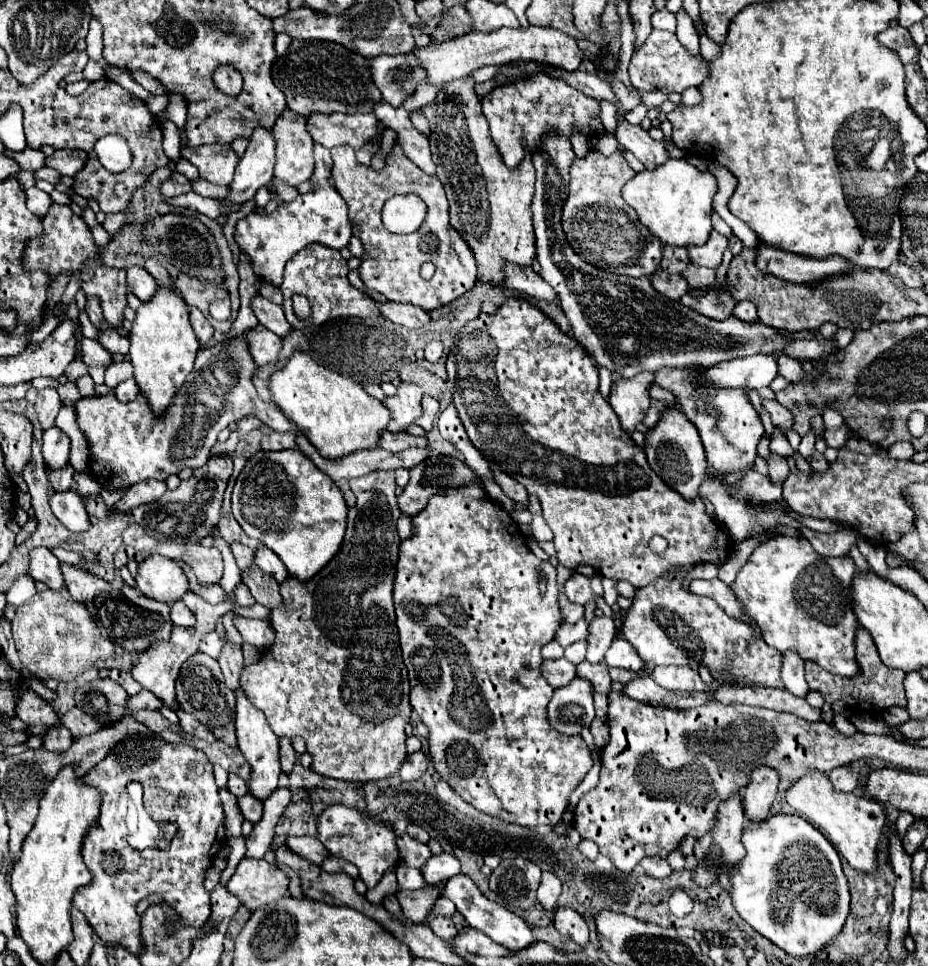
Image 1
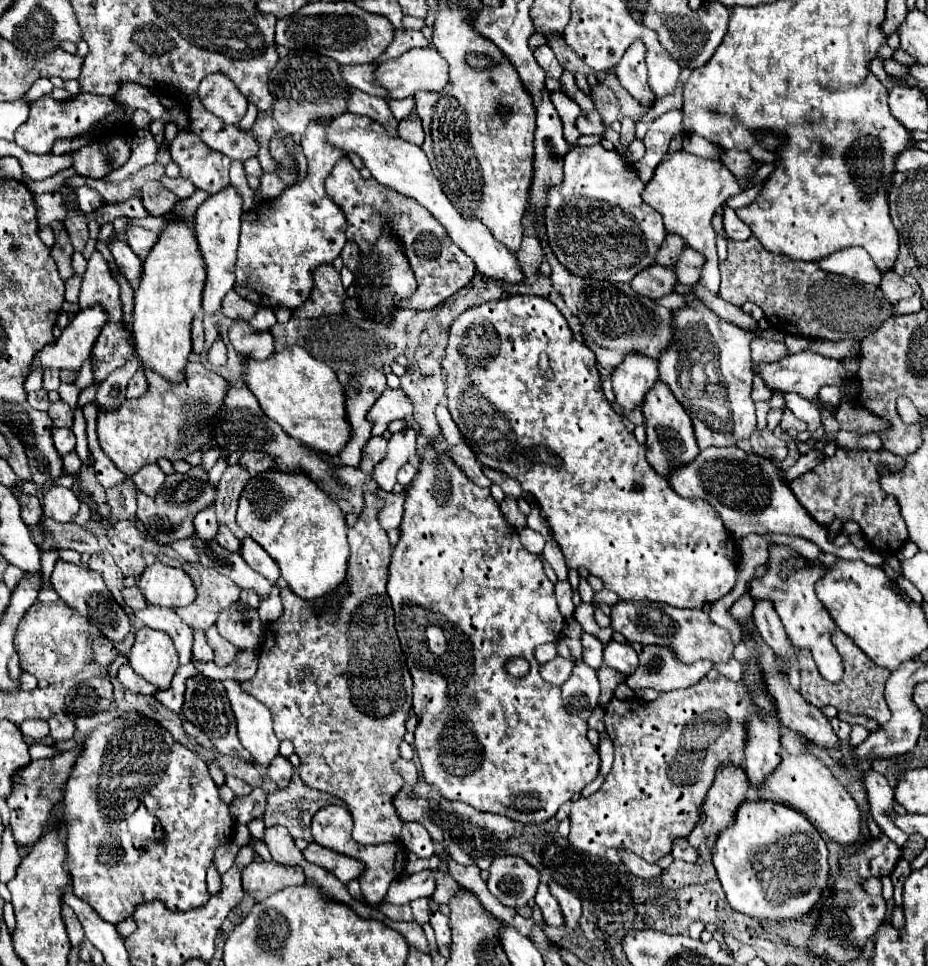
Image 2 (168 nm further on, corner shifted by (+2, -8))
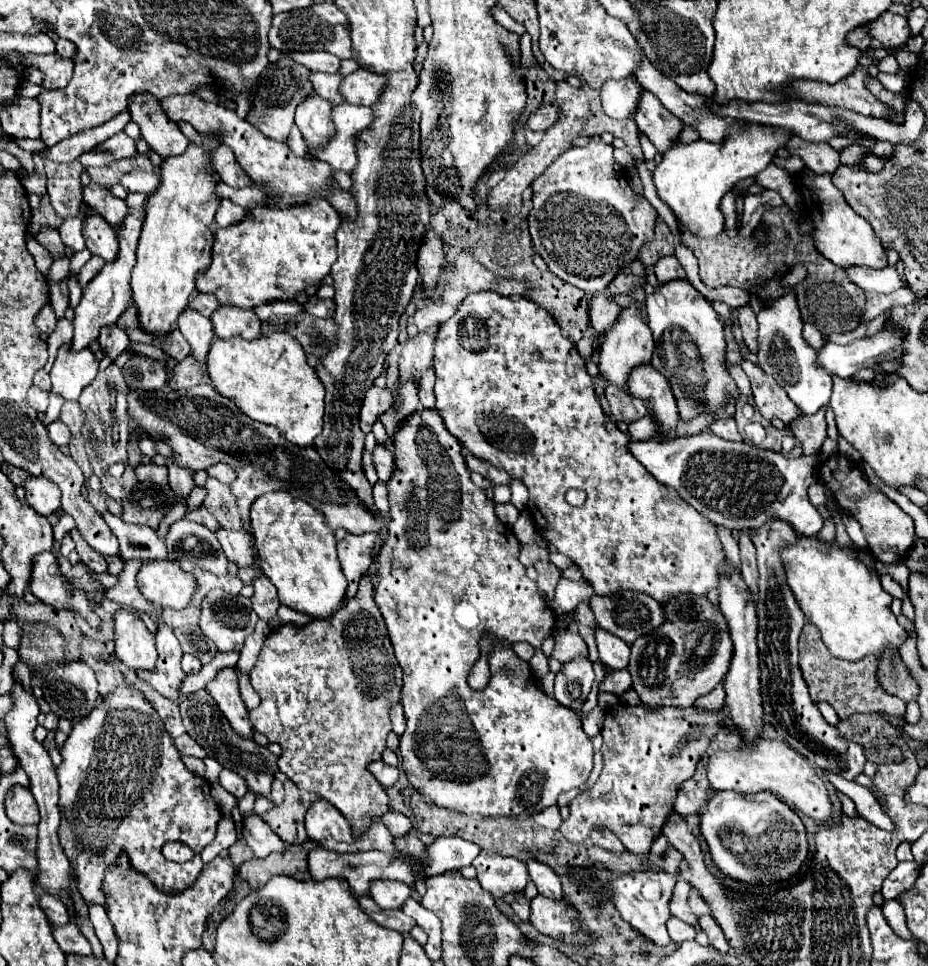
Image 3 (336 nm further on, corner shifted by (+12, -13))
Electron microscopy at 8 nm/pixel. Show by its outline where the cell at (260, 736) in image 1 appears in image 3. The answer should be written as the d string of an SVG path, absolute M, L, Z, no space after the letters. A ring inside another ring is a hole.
M222 668L212 682L204 686L208 694L214 698L218 708L224 712L232 728L240 736L252 736L252 724L248 718L248 710L240 698L238 674L234 668Z

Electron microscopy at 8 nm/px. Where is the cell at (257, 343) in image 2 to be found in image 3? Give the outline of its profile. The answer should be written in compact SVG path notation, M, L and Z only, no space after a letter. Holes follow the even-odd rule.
M222 304L218 310L214 310L214 316L210 318L214 324L214 332L220 338L230 338L234 334L254 340L260 336L260 318L254 310L248 308L234 308L232 304Z

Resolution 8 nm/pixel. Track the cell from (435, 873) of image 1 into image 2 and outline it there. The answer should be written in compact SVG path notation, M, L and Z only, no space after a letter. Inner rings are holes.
M424 869L420 873L408 875L408 877L398 877L392 881L384 903L392 905L406 905L418 897L428 897L434 893L436 887L436 873L430 869Z

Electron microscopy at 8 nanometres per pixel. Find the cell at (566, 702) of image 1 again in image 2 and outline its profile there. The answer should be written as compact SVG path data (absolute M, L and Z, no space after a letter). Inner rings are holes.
M578 661L570 679L560 687L562 689L562 703L564 709L580 719L588 719L598 705L600 685L596 671L588 667L584 661Z

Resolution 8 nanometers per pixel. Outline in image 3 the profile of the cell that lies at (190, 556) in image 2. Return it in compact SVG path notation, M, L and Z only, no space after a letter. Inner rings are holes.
M104 512L102 516L104 516L104 522L108 524L108 528L112 530L112 534L118 538L120 556L124 560L140 558L140 560L148 562L148 560L162 560L168 556L164 540L152 528L126 524L110 512Z

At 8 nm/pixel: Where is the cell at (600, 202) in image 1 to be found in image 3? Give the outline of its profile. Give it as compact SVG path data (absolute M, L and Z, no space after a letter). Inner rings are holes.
M592 136L584 148L570 148L560 154L534 182L532 182L532 210L528 214L530 236L536 252L544 258L550 272L560 280L584 290L588 296L604 292L610 280L618 274L622 266L636 260L640 248L654 238L656 210L642 196L636 194L628 184L628 172L622 168L614 156L612 146L600 136Z

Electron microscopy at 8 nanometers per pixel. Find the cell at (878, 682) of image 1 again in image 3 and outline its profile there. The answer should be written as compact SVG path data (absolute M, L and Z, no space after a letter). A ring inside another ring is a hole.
M806 624L800 634L800 668L804 674L804 680L810 688L810 696L814 702L828 702L838 716L844 720L858 712L878 712L878 714L890 714L902 718L902 712L906 712L906 702L900 698L888 696L880 684L876 682L876 656L866 656L866 660L838 660L830 656L828 648L820 640L818 628L814 624Z

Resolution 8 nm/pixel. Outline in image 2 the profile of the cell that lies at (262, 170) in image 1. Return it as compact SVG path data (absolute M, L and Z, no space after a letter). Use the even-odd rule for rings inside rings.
M228 185L220 193L208 197L194 215L194 233L206 263L206 285L202 297L202 309L206 313L218 313L222 297L234 287L234 263L242 213L242 195L232 185Z

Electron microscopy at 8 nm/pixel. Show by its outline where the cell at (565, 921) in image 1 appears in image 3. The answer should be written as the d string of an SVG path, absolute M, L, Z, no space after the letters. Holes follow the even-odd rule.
M528 858L526 860L528 866L528 874L532 878L532 882L538 886L538 892L542 896L548 898L562 898L562 884L560 884L560 876L544 862L536 860L536 858Z

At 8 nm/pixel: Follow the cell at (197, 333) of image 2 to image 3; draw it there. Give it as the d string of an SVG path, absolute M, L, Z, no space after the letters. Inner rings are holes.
M174 330L170 334L170 344L162 344L162 350L174 358L174 360L184 360L190 354L190 344L186 342L186 338L180 334L180 330Z

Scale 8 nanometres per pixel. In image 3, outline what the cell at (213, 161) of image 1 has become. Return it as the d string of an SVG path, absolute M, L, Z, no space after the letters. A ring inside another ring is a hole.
M148 92L130 96L128 110L132 120L140 124L142 136L146 138L150 148L162 158L178 156L188 148L190 140L178 130L176 122L172 122L166 112L162 112L160 102Z

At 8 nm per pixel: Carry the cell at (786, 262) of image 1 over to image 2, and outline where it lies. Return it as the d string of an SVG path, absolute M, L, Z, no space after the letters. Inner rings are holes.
M848 247L844 251L836 251L826 259L818 259L816 263L822 271L838 273L848 279L858 279L870 285L880 285L882 279L882 273L862 247Z

